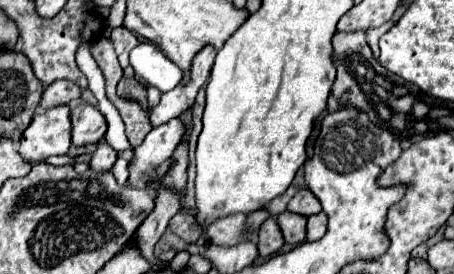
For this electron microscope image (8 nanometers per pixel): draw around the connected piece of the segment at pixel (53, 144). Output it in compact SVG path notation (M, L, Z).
M55 106L33 116L33 122L19 140L19 154L29 162L43 162L49 156L67 154L71 146L71 110Z

